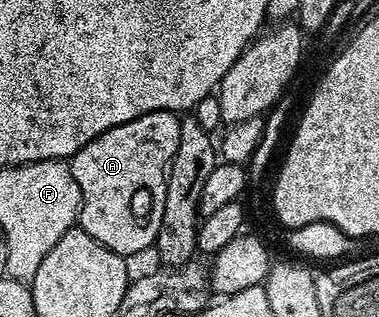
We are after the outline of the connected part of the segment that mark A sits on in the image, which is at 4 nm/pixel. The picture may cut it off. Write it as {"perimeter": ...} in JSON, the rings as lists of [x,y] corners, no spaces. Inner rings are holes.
{"perimeter":[[[174,112],[147,113],[123,125],[115,125],[115,129],[107,129],[107,133],[99,133],[99,137],[87,141],[87,145],[83,145],[83,149],[76,151],[68,160],[75,181],[79,181],[79,226],[91,237],[95,237],[99,245],[111,249],[116,255],[132,257],[148,247],[150,250],[156,244],[163,217],[163,201],[167,201],[169,166],[175,157],[175,149],[179,149],[180,128],[181,119]]]}

